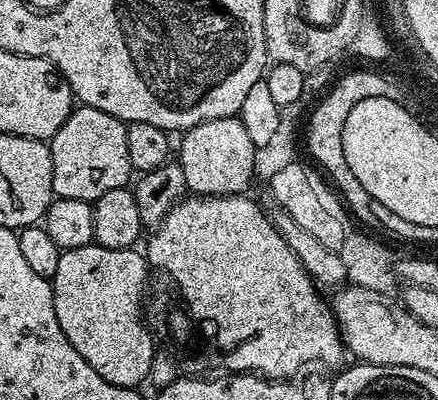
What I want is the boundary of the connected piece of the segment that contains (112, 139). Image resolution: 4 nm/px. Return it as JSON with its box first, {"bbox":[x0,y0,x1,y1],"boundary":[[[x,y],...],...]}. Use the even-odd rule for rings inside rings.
{"bbox":[47,105,134,204],"boundary":[[[78,105],[47,145],[53,165],[53,193],[57,198],[93,204],[107,192],[130,185],[129,174],[134,173],[134,168],[127,156],[127,125],[107,112],[99,112],[99,108]]]}

